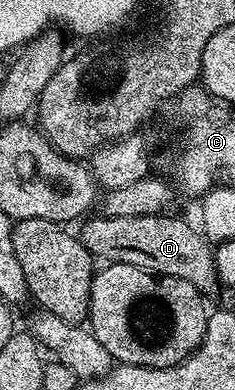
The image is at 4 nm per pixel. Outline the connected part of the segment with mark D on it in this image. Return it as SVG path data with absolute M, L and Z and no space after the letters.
M173 214L139 218L102 215L100 219L86 219L85 229L79 232L79 239L90 256L102 256L102 261L111 264L130 264L155 276L183 278L183 282L191 282L191 286L203 294L219 288L213 261L214 249L194 225L193 229L187 221L176 220Z

